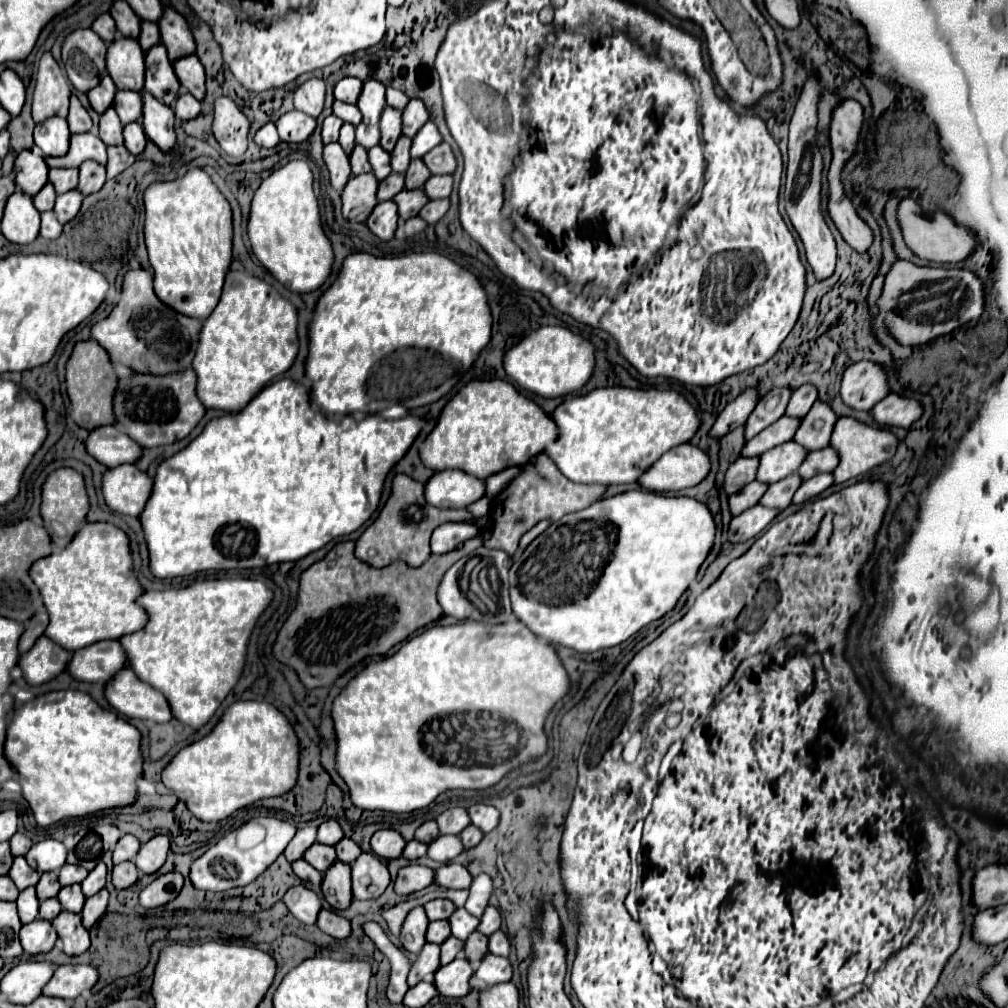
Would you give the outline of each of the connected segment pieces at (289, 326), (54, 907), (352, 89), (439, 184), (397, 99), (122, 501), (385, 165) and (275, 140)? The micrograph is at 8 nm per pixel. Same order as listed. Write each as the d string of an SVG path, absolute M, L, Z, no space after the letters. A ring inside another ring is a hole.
M229 270L219 304L199 330L191 364L197 374L197 398L207 408L239 412L273 376L291 368L297 346L297 310L267 282Z
M57 898L43 900L41 906L39 906L39 918L41 918L41 920L53 920L59 912L61 912L61 904L59 904Z
M343 78L343 80L339 80L335 84L335 88L333 88L335 100L347 102L347 104L355 104L357 98L359 98L361 86L363 86L363 82L359 78Z
M445 174L445 176L431 176L425 182L423 190L429 200L435 200L435 198L447 198L451 194L451 186L453 186L453 178Z
M387 88L387 104L393 106L395 110L403 110L407 106L407 96L395 88Z
M121 464L105 470L101 492L111 510L139 516L139 510L143 510L143 504L147 502L147 492L151 492L151 478L133 464Z
M373 146L371 150L367 150L367 158L369 158L369 164L371 164L371 170L375 174L377 180L383 180L391 174L391 166L389 166L389 154L379 148L379 146Z
M269 122L269 124L261 126L261 128L253 134L253 142L259 144L259 146L265 146L265 148L277 146L277 144L281 142L281 138L279 138L279 134L277 134L277 130L275 130L275 124Z

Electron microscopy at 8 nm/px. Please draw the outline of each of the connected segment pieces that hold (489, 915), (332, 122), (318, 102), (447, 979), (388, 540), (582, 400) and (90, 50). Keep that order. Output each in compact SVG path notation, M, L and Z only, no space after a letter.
M487 906L485 912L483 912L483 916L481 916L481 922L479 922L479 926L477 926L477 932L489 936L489 932L499 930L499 926L501 926L499 910L497 910L495 906Z
M327 116L325 120L323 120L323 126L321 126L321 138L323 138L323 144L327 144L327 142L337 142L337 138L339 138L339 128L341 128L341 120L337 118L337 116Z
M309 78L301 86L297 86L293 104L297 110L317 118L323 110L323 100L325 100L325 82L319 78Z
M459 954L451 964L441 966L433 974L433 984L441 996L447 998L459 998L469 992L469 976L473 968L465 960L463 954Z
M397 474L391 484L391 494L381 508L377 520L369 524L355 542L355 556L375 568L387 566L393 560L407 560L407 564L411 566L421 566L423 560L427 560L429 556L429 538L433 528L447 520L469 522L471 518L467 510L439 510L429 506L423 500L423 484L405 474Z
M595 388L587 394L573 396L559 404L551 412L553 422L559 428L555 442L545 446L543 454L549 456L559 472L571 482L579 484L629 484L635 482L649 464L653 464L661 454L671 450L675 444L689 442L699 426L699 418L693 406L673 390L635 390L635 388Z
M79 28L71 32L61 46L61 60L69 82L87 92L99 84L99 76L105 76L105 52L107 44L91 30Z

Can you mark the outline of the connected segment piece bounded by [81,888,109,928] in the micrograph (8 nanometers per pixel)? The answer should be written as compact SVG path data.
M103 888L101 892L97 892L95 896L87 898L85 900L85 906L81 910L81 916L83 916L83 926L85 928L91 928L105 912L105 906L107 906L107 900L109 900L109 892Z

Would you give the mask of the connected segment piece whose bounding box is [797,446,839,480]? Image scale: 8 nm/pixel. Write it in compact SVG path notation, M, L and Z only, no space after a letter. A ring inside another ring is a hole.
M823 448L823 450L815 450L815 452L809 452L807 458L803 460L803 464L799 466L797 474L803 476L803 480L815 476L815 474L821 474L821 472L831 472L831 468L835 468L837 464L837 456L835 452L831 452L831 448Z

